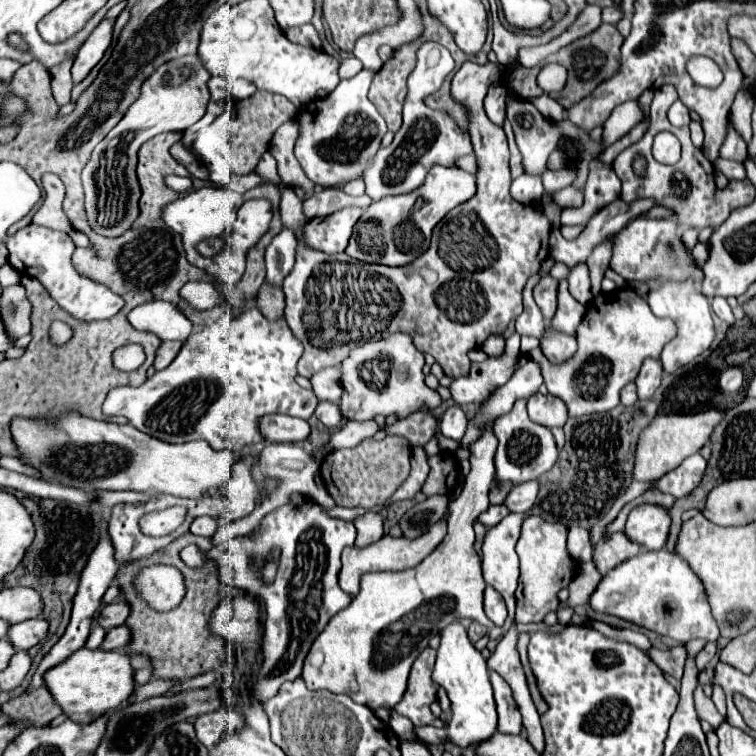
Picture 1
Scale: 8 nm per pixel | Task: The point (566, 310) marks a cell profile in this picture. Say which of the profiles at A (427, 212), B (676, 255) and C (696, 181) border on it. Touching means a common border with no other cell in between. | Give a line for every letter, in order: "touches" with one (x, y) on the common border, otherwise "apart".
A: apart
B: apart
C: apart

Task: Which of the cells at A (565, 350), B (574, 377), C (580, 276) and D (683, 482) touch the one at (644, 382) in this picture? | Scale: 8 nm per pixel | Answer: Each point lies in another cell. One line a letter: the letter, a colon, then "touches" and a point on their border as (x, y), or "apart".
A: apart
B: touches (642, 364)
C: apart
D: apart

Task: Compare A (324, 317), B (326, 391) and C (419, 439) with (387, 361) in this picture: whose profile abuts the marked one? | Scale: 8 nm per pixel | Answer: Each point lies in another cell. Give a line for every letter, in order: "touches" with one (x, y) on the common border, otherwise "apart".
A: touches (385, 337)
B: touches (340, 384)
C: touches (416, 411)

